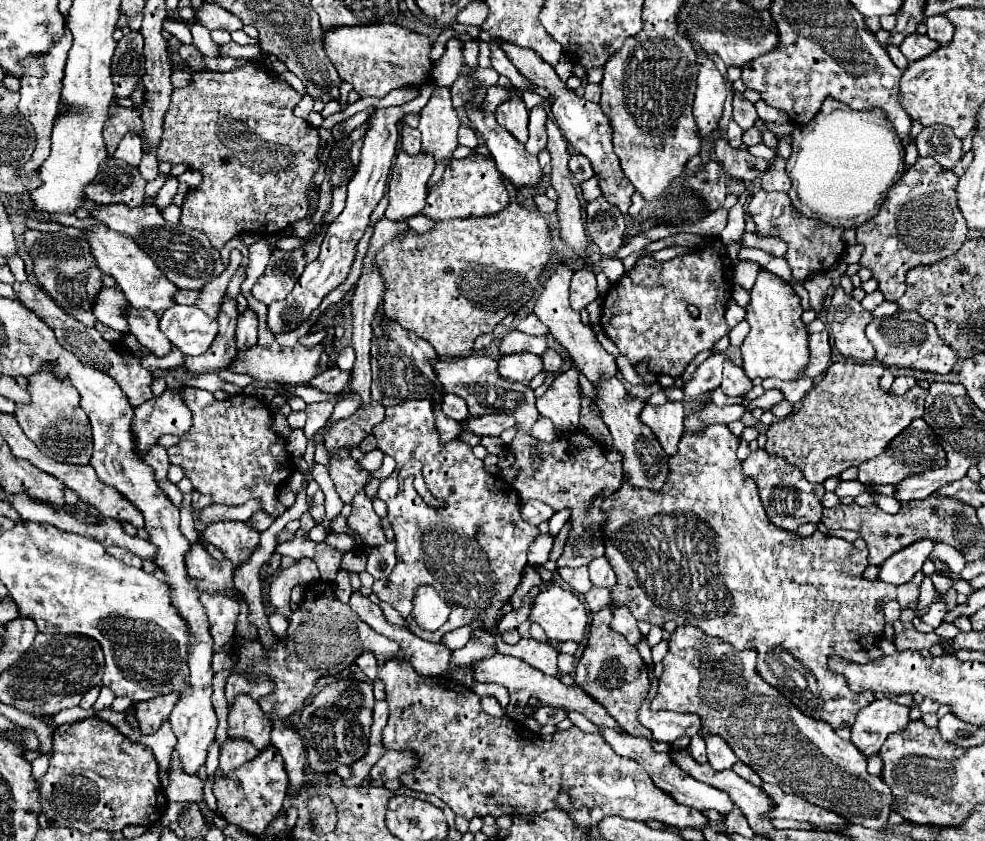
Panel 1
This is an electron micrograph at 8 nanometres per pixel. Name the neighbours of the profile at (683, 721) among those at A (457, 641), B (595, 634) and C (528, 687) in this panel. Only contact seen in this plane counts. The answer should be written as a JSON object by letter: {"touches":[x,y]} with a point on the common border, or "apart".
{"A":"apart","B":{"touches":[638,711]},"C":"apart"}

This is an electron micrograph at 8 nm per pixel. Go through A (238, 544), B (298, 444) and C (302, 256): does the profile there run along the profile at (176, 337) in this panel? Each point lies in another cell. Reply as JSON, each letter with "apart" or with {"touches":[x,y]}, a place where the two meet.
{"A":"apart","B":"apart","C":"apart"}

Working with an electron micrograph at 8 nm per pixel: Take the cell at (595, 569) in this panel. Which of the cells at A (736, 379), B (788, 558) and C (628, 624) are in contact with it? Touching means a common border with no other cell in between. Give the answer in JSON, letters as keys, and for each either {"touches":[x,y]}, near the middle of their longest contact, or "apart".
{"A":"apart","B":{"touches":[612,569]},"C":"apart"}

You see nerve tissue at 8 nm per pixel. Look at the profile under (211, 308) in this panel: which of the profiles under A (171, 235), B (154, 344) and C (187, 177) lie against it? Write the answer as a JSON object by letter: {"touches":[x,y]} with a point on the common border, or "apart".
{"A":{"touches":[211,279]},"B":"apart","C":"apart"}

